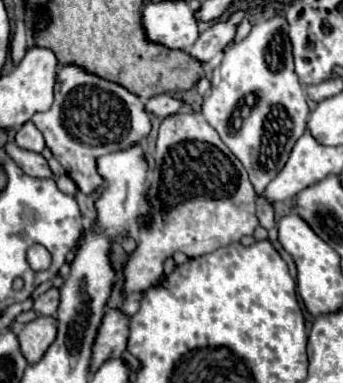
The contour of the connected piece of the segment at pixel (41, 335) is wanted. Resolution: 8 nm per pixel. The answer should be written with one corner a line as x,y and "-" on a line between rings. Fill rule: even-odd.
39,315
31,323
23,325
17,339
19,339
19,349
29,365
37,363
45,355
47,347
55,341
55,335
57,335
55,317

